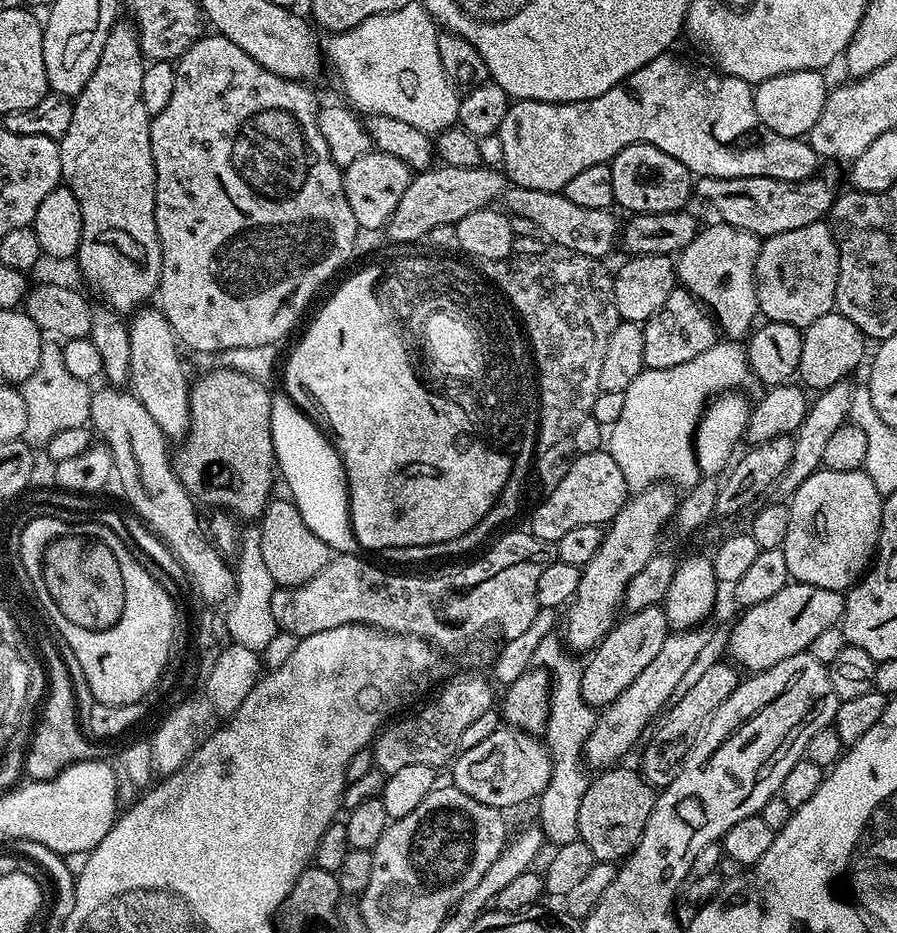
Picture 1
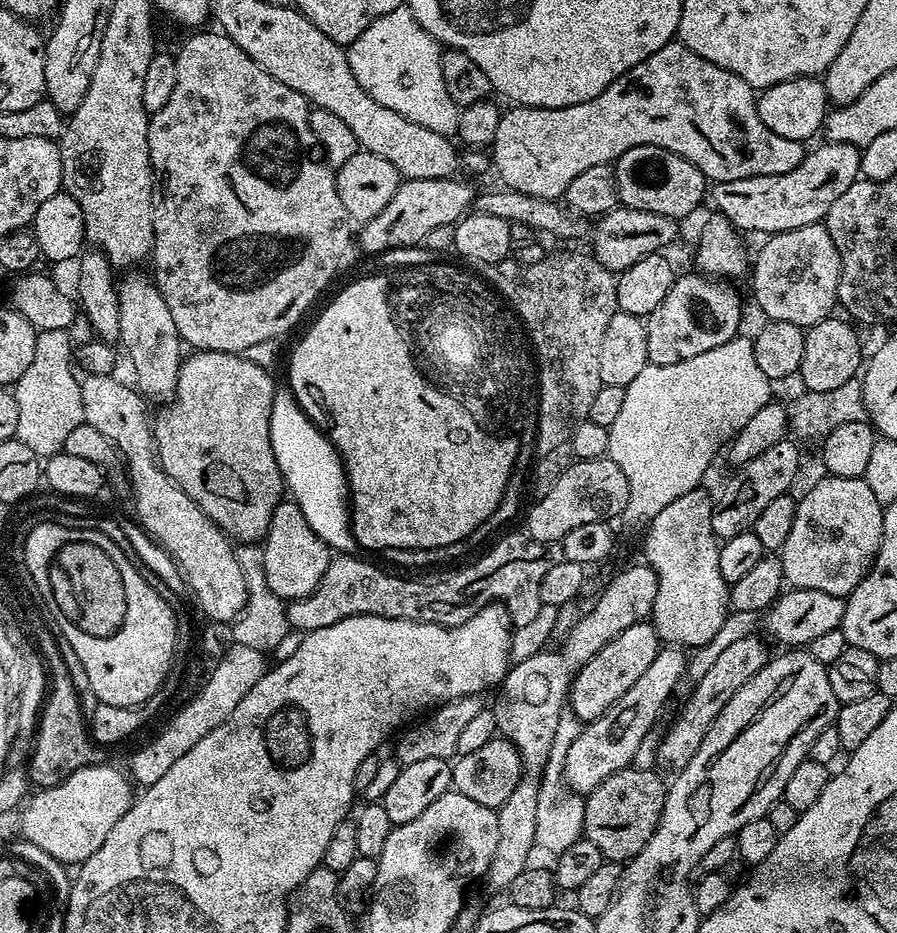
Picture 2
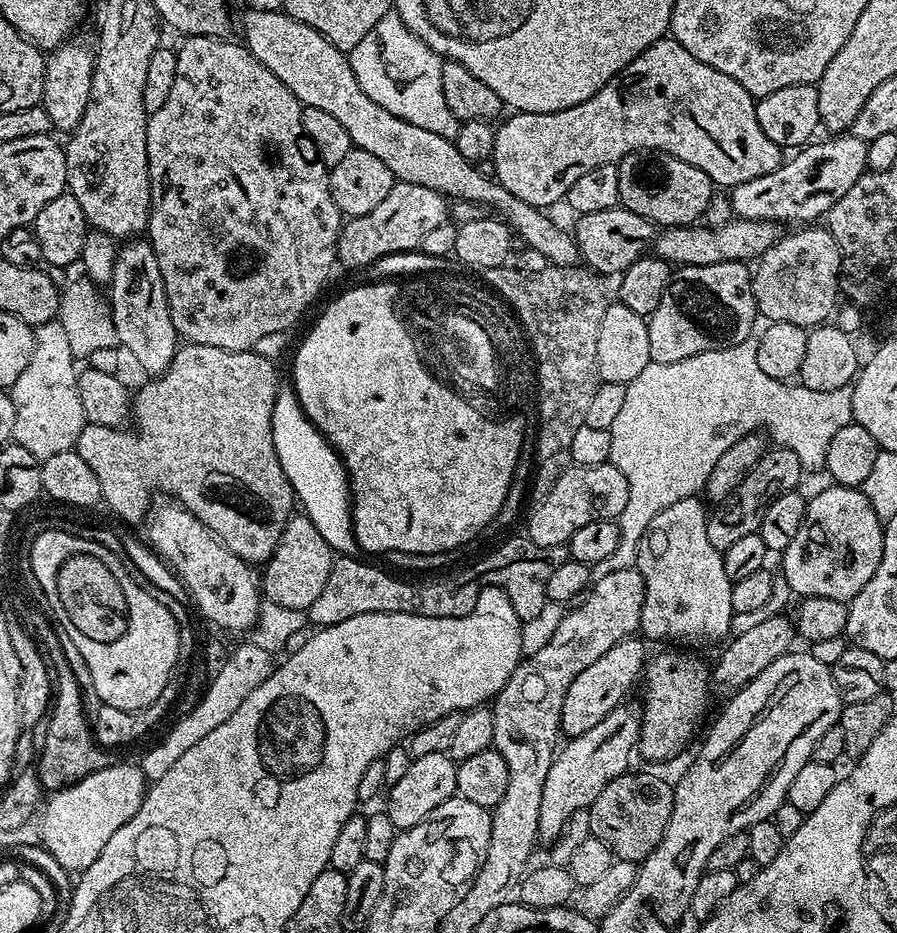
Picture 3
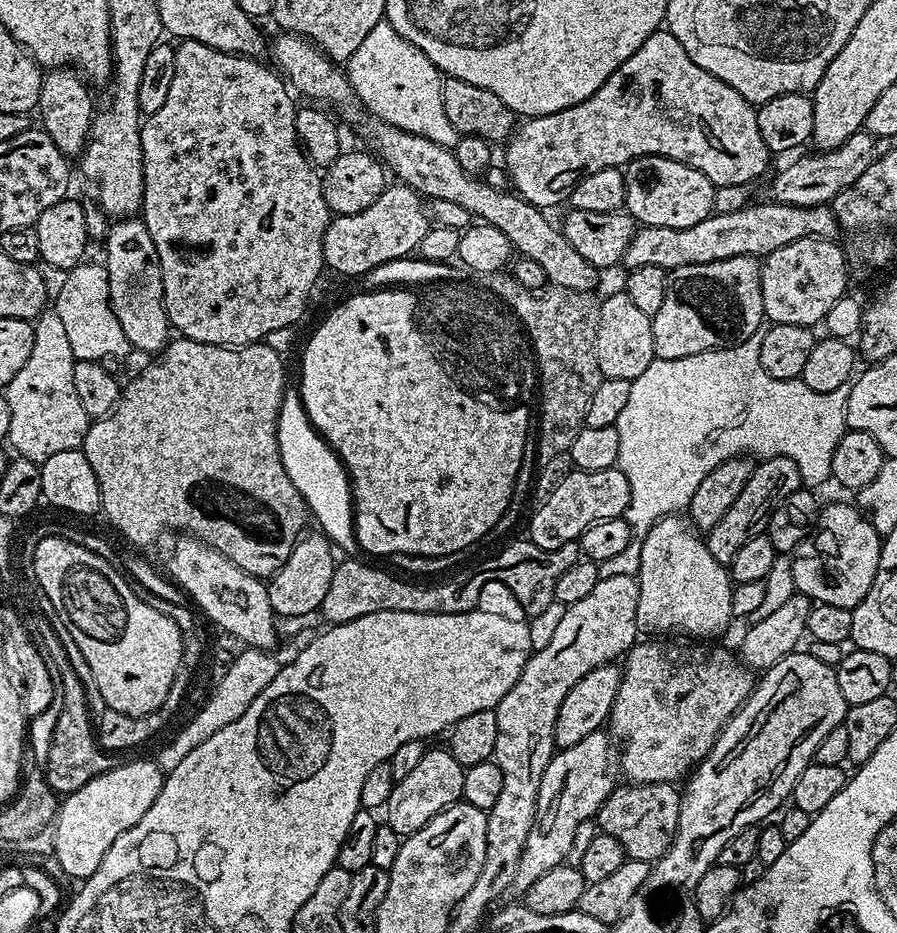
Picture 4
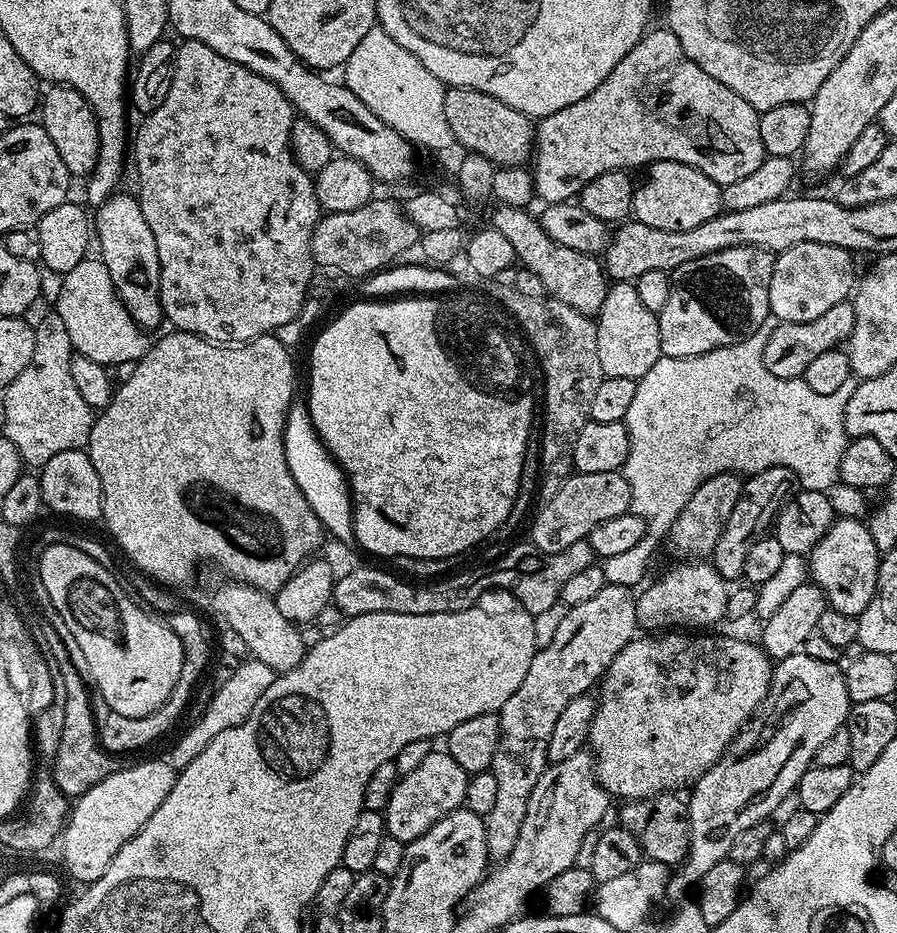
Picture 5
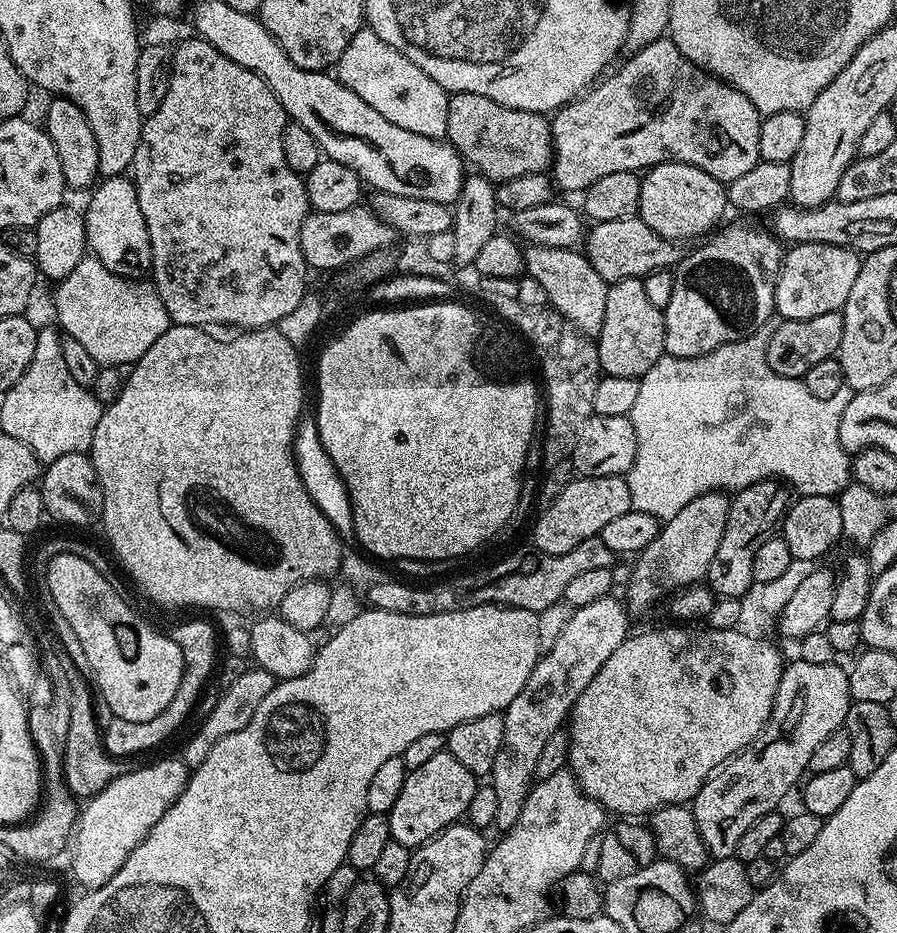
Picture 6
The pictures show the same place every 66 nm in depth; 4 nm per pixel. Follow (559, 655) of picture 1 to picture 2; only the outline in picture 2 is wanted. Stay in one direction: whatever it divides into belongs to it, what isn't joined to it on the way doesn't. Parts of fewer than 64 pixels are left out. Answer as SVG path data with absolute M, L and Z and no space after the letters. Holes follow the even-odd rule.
M571 710L558 718L558 730L554 730L554 746L550 746L548 761L544 767L544 777L540 780L538 794L538 822L536 823L536 848L558 854L574 846L584 836L584 801L581 793L571 791L564 782L564 763L566 754L570 754L570 746L574 738L578 738L582 721Z

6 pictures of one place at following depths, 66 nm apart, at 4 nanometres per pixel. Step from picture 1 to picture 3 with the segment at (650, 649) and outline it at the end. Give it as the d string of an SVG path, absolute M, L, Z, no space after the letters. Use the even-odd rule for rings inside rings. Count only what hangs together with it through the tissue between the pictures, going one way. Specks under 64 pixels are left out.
M629 638L618 642L618 646L610 646L602 658L597 658L574 682L570 682L570 690L566 690L566 698L562 702L562 718L560 731L565 737L571 738L578 734L586 734L593 726L598 726L606 714L610 714L619 704L625 703L628 691L637 687L646 663L644 656L645 641L640 638Z

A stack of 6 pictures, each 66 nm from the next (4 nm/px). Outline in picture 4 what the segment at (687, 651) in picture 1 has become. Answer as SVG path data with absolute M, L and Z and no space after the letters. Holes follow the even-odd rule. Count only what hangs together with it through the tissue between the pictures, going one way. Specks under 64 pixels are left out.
M604 730L586 734L586 738L582 738L582 742L574 746L553 751L546 766L546 774L542 774L542 786L538 786L534 826L530 826L530 835L526 838L522 858L518 862L514 881L517 889L529 888L534 878L564 863L570 846L574 846L574 833L578 826L582 826L582 822L592 820L600 811L602 802L606 802L606 798L612 793L614 781L608 771L615 769L617 764L617 745L613 737Z

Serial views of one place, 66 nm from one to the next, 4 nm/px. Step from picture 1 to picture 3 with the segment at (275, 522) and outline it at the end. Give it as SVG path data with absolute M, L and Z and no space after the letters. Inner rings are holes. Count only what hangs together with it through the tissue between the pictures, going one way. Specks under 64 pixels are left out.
M293 514L282 530L282 538L274 554L263 565L262 596L265 601L277 603L289 610L305 611L318 599L334 567L334 551L318 532L308 515Z

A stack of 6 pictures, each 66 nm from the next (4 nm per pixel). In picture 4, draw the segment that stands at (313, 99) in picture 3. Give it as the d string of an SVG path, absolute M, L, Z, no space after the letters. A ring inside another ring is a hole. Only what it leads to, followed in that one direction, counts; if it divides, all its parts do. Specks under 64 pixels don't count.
M281 31L279 35L273 44L271 41L270 56L272 52L276 59L275 67L282 73L283 79L297 93L300 91L302 95L309 96L312 99L309 101L319 102L348 119L368 139L371 151L379 157L391 175L392 172L396 175L395 179L399 183L414 189L422 198L429 201L442 198L454 202L465 210L470 210L472 217L479 218L490 226L498 226L498 230L502 230L502 234L510 238L513 249L519 255L521 252L528 262L546 270L548 284L557 284L566 290L579 292L592 292L595 289L598 269L586 262L586 258L582 258L582 254L578 254L578 250L574 250L570 242L566 242L563 231L557 225L555 228L544 217L547 215L541 209L517 196L515 191L494 189L480 176L471 176L458 164L453 149L438 146L438 142L430 142L430 138L410 134L398 126L390 126L384 120L379 120L360 101L354 86L350 86L347 71L337 61L329 60L305 36L295 36L294 33L285 31Z

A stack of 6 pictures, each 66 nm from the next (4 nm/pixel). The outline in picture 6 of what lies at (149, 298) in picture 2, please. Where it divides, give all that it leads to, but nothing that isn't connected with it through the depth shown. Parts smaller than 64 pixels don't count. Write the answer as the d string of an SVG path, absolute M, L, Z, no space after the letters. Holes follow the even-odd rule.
M127 175L105 176L91 189L88 208L83 209L86 238L91 255L116 275L140 278L152 271L150 234L138 206L136 186Z

